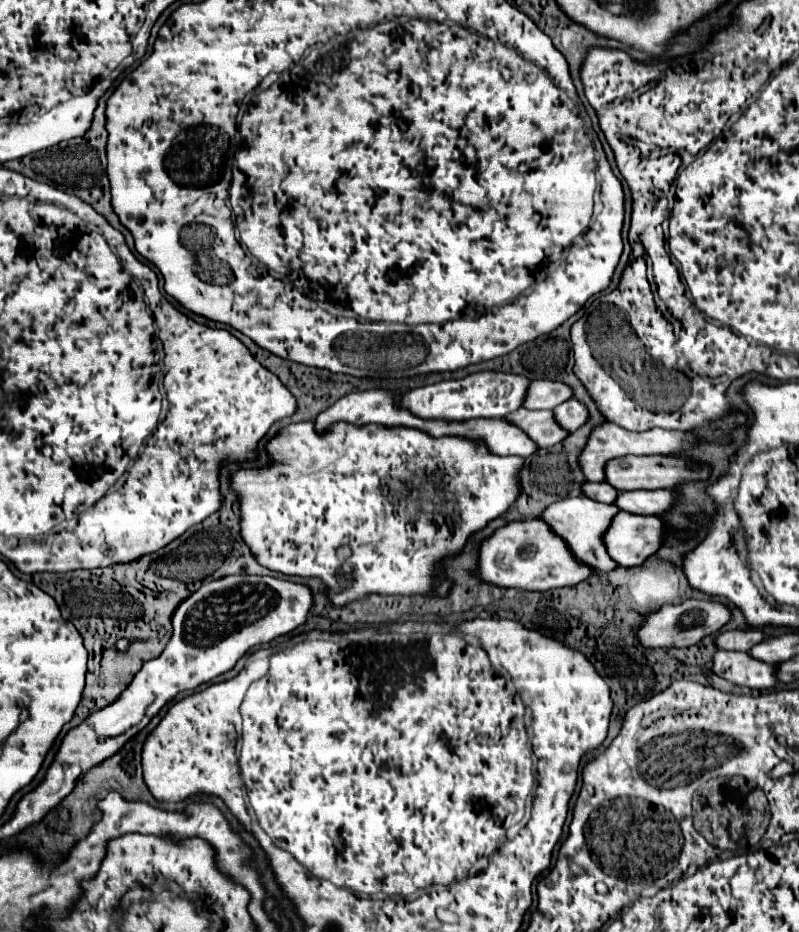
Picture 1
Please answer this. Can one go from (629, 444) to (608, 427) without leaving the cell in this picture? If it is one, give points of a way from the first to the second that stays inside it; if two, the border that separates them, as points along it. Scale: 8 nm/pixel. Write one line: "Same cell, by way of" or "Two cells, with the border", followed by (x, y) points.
Same cell, by way of (620, 434)

